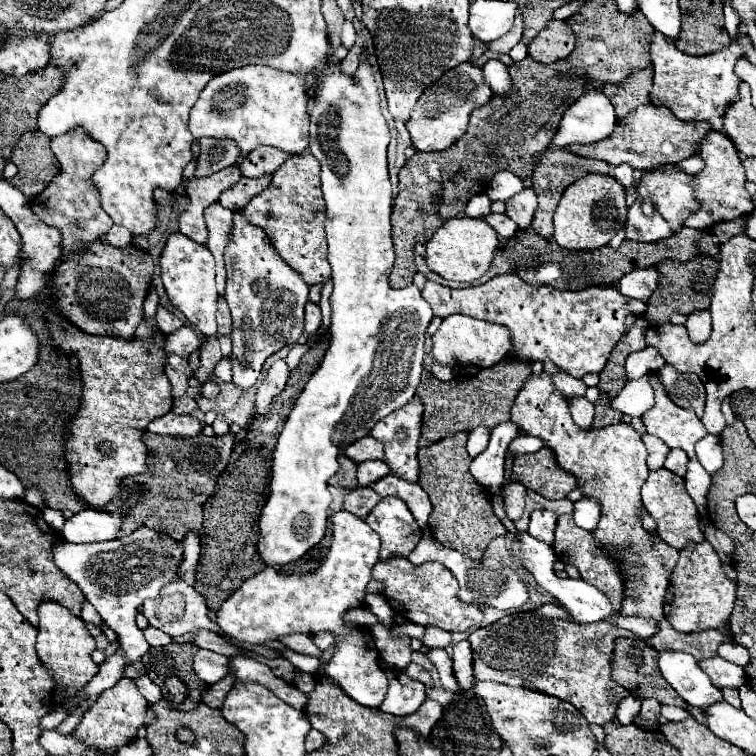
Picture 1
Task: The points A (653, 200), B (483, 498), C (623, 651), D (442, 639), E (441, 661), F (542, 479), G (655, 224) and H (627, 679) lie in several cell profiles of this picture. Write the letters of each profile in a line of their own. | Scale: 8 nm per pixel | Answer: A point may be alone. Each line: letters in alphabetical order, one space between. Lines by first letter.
A
B
C H
D
E
F
G

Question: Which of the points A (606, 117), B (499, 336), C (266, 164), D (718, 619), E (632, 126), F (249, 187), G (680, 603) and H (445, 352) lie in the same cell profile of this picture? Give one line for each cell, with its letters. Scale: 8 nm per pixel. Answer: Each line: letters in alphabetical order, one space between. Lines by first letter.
A
B H
C
D G
E
F

